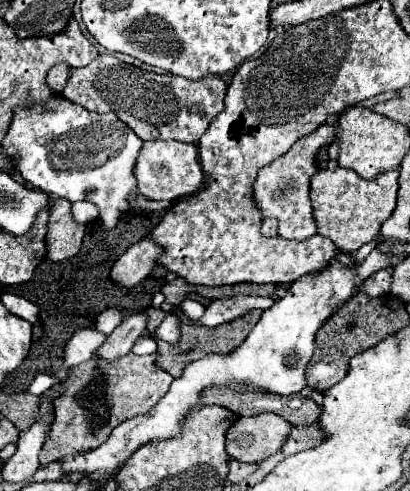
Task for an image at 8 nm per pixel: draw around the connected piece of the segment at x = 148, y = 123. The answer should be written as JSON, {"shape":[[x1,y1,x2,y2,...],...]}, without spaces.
{"shape":[[99,55,87,67,75,69,63,97,95,113,113,111,143,141,175,139,197,143,207,131,209,123,223,111,225,91,227,85,219,75,207,75,191,81,175,75,149,73,123,63,113,55]]}

